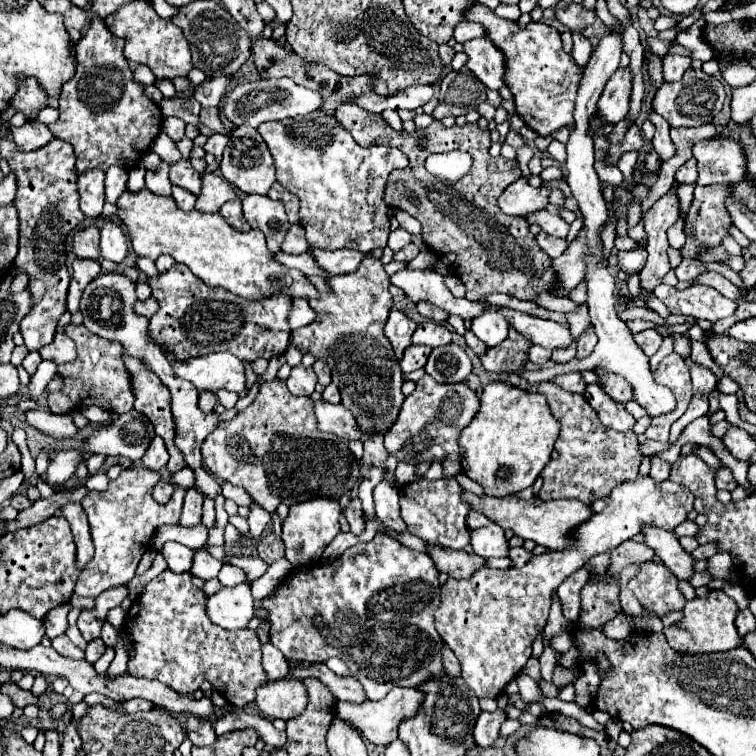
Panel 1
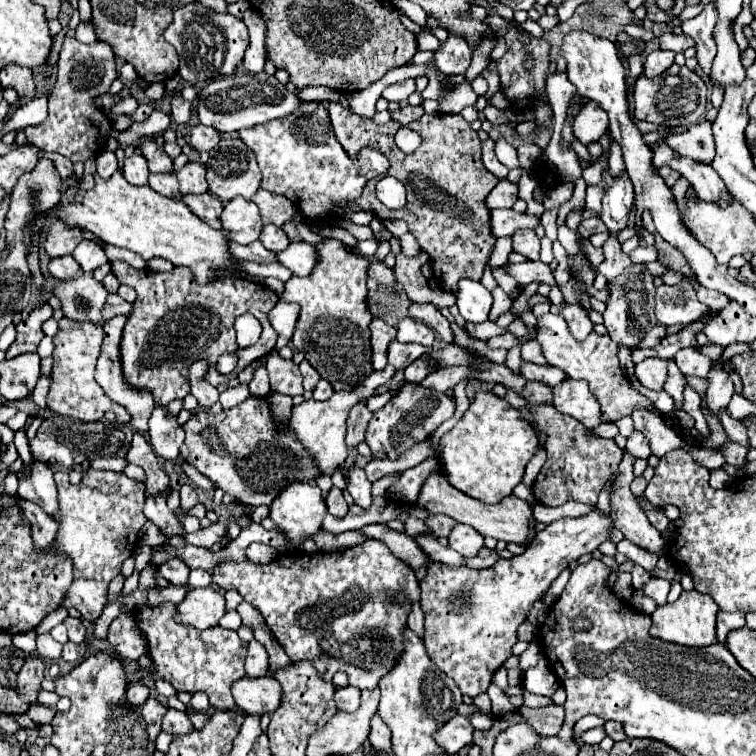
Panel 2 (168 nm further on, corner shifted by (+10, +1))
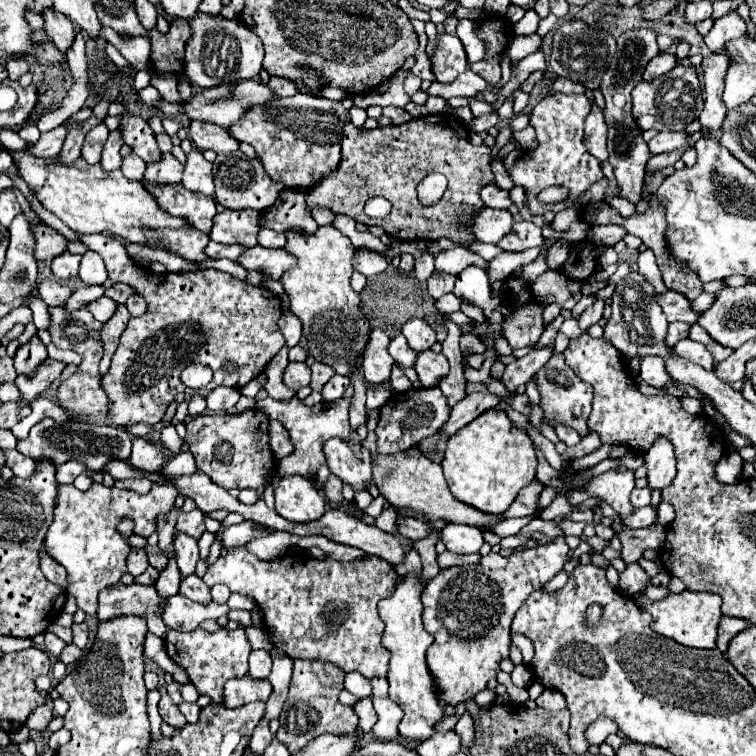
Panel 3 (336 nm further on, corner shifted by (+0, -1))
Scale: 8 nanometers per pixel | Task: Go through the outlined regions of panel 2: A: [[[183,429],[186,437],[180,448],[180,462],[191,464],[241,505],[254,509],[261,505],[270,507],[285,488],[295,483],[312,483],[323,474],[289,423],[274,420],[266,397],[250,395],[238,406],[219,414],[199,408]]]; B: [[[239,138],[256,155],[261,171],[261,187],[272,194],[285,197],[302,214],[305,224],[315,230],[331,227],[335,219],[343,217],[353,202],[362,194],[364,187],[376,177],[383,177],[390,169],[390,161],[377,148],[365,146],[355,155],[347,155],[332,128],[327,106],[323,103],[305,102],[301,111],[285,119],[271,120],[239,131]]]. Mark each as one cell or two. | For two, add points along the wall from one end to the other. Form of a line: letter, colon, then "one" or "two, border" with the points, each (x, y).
A: one
B: one

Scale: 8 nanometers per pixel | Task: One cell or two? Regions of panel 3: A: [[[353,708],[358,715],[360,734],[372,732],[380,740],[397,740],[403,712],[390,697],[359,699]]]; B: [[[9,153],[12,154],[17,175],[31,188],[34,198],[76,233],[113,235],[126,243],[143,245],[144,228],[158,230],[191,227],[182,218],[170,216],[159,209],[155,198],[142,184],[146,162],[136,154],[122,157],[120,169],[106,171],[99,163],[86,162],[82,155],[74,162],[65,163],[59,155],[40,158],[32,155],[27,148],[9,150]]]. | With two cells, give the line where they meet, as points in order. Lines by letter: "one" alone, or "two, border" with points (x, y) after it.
A: two, border (371, 697), (371, 704), (377, 716), (372, 731)
B: two, border (120, 169), (126, 177), (141, 181)

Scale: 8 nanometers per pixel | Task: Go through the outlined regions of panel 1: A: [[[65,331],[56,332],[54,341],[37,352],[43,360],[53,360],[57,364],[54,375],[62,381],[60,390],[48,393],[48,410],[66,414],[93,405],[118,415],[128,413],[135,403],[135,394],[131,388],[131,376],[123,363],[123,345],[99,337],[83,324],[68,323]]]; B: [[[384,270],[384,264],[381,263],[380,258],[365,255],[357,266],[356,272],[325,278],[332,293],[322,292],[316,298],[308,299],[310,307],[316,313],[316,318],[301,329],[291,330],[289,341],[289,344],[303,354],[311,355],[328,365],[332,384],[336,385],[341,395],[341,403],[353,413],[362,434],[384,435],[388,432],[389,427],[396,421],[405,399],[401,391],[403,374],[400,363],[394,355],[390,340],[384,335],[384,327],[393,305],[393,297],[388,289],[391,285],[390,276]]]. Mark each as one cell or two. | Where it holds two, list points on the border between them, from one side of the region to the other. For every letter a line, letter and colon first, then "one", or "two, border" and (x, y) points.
A: two, border (66, 333), (74, 343), (76, 356), (71, 361), (57, 364)
B: one

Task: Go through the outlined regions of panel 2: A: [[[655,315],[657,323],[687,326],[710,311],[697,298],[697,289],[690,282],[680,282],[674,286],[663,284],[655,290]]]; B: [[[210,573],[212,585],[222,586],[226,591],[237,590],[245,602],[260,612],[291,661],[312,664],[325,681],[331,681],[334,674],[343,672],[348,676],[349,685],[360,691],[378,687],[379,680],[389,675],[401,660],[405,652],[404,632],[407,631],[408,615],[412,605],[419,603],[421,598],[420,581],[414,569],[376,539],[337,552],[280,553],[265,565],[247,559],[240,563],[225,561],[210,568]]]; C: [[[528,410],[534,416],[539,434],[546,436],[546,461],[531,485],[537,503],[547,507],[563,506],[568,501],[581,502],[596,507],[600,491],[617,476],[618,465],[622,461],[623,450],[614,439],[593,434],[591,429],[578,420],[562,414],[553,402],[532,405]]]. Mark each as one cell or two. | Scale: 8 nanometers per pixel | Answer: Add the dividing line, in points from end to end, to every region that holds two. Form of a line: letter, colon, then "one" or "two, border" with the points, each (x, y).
A: one
B: one
C: one

